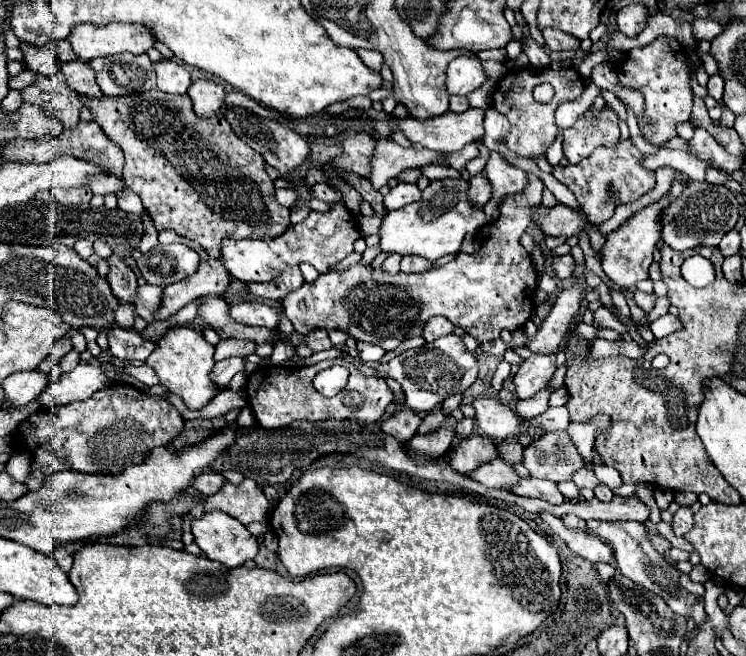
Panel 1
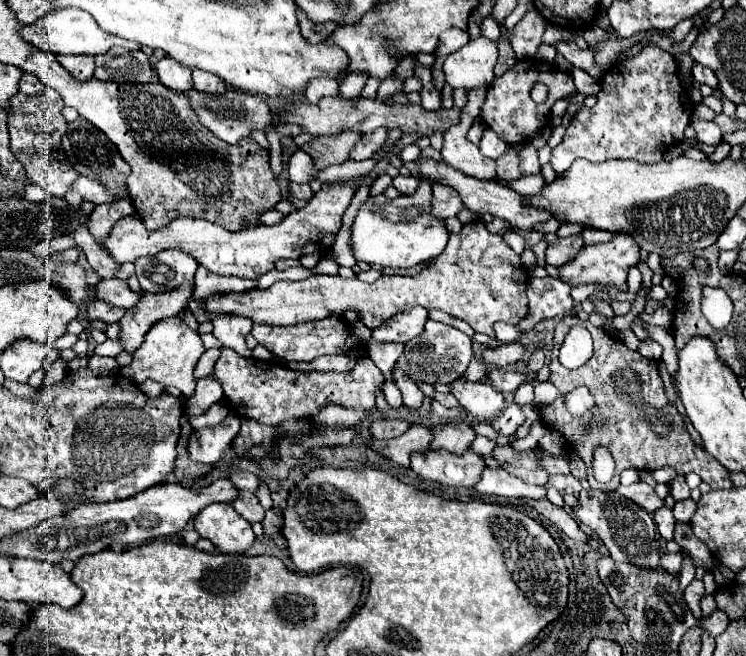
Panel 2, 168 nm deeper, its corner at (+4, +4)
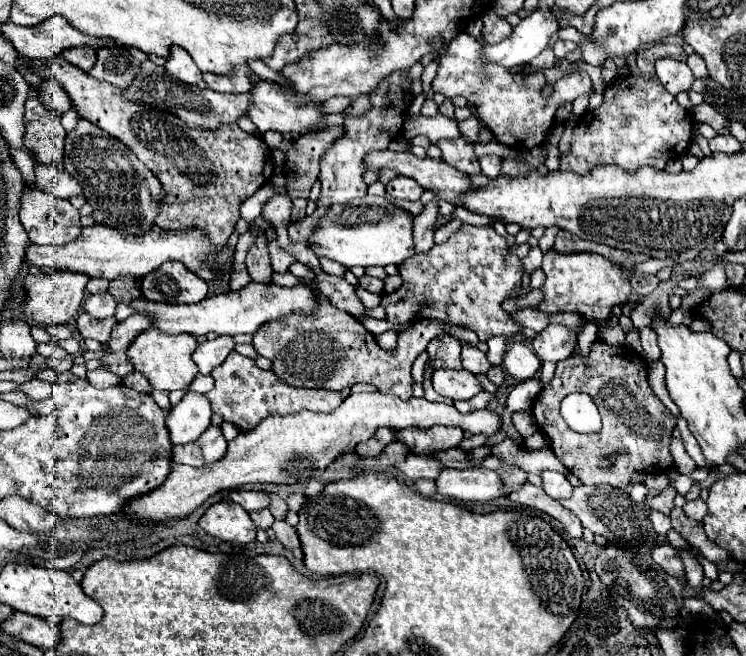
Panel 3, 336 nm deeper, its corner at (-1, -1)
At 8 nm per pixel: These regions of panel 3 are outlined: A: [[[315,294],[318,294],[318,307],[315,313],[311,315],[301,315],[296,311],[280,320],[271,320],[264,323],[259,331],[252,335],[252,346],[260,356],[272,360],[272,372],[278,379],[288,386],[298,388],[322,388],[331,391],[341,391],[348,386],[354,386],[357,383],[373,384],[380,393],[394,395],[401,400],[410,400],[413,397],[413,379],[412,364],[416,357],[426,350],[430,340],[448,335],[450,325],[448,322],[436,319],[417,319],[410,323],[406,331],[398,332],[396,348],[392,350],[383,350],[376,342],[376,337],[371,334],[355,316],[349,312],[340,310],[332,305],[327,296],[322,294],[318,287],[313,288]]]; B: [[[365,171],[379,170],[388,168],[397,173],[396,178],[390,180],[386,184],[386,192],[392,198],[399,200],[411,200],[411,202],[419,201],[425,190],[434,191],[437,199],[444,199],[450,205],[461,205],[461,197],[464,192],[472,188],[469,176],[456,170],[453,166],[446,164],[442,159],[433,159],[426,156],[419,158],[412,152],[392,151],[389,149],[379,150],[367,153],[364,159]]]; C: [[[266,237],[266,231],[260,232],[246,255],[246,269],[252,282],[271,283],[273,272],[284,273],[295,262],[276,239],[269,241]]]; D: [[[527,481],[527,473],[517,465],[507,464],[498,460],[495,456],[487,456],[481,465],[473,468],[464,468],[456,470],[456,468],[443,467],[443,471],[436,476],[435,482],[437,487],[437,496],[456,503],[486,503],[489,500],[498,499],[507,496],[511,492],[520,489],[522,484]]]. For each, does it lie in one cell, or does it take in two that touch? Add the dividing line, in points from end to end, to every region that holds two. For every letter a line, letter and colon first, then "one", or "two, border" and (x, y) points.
A: one
B: two, border (397, 175), (412, 177), (425, 189)
C: two, border (268, 240), (268, 257), (273, 271)
D: two, border (481, 466), (491, 469), (497, 475), (502, 484), (502, 490), (506, 494)

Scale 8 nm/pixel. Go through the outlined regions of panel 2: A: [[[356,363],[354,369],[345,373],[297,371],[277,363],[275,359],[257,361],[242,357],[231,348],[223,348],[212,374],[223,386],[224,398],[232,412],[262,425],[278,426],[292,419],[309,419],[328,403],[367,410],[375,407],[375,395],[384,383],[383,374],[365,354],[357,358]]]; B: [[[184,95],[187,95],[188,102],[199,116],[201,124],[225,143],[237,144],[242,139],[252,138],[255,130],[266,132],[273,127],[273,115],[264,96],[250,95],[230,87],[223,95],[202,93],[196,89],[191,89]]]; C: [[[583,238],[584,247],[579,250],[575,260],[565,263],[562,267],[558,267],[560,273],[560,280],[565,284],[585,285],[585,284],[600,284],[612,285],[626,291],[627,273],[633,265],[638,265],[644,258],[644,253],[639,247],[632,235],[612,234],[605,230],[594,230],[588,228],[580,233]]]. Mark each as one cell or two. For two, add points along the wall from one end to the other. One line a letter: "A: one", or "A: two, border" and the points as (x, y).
A: one
B: one
C: two, border (613, 234), (608, 241), (584, 246)

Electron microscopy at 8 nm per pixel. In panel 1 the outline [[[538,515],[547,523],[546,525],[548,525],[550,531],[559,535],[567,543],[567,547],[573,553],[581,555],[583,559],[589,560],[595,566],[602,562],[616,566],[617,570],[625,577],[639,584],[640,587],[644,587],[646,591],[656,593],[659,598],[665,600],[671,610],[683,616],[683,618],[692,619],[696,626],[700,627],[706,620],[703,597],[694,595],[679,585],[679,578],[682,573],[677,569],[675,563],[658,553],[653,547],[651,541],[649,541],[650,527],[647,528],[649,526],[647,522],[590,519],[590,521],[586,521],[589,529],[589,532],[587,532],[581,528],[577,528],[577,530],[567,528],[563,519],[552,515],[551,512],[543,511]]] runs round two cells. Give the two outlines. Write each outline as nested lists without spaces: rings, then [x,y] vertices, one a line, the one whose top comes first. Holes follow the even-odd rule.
[[[543,511],[538,515],[547,523],[546,525],[548,525],[550,531],[553,531],[555,535],[559,535],[567,543],[567,547],[573,553],[581,555],[583,559],[589,560],[595,566],[602,562],[616,566],[611,546],[608,546],[608,543],[604,543],[600,537],[581,528],[577,528],[577,530],[567,528],[563,519],[552,515],[551,512]]]
[[[595,520],[586,521],[589,532],[600,537],[604,543],[608,543],[613,551],[616,568],[631,579],[634,583],[644,587],[646,591],[656,593],[659,598],[665,600],[678,615],[683,618],[692,619],[693,623],[700,627],[706,620],[703,597],[694,595],[679,585],[679,578],[682,573],[677,569],[676,564],[668,557],[658,553],[649,541],[650,527],[648,523],[641,523],[635,520]]]

